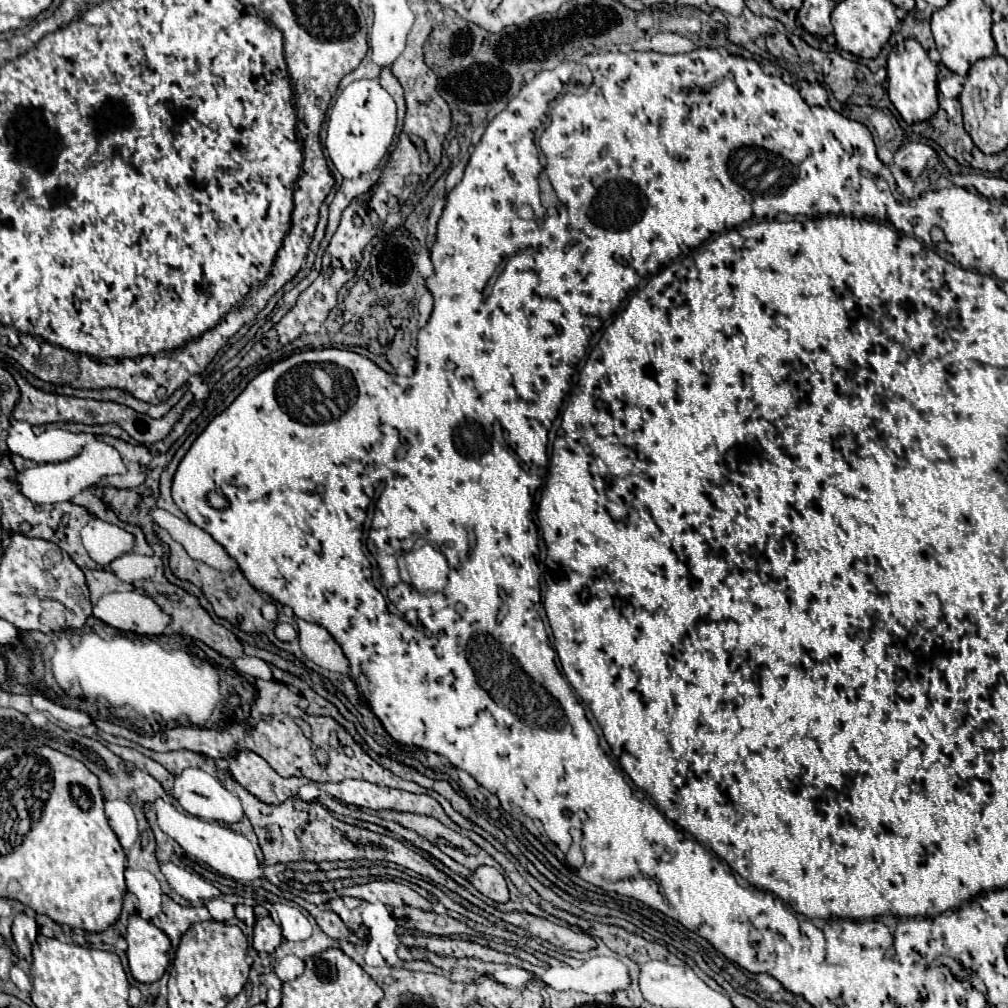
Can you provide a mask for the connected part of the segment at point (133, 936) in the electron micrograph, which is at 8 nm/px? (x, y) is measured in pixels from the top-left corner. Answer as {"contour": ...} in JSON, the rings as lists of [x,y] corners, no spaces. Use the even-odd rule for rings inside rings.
{"contour":[[[135,913],[129,917],[125,941],[129,943],[127,959],[129,959],[131,975],[141,983],[159,981],[159,977],[169,967],[169,959],[171,959],[169,937],[151,921]]]}

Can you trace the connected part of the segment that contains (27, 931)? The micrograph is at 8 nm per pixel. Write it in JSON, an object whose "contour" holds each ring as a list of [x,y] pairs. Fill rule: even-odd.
{"contour":[[[24,913],[15,916],[12,927],[12,938],[17,948],[17,956],[20,959],[31,957],[32,945],[39,933],[39,927],[34,918]]]}

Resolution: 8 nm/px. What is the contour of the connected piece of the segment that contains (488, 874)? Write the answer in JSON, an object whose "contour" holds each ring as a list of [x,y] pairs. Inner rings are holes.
{"contour":[[[481,865],[471,873],[473,887],[477,891],[481,891],[485,897],[497,901],[497,903],[505,903],[509,899],[509,891],[507,891],[507,883],[505,877],[495,869],[495,867],[487,867]]]}

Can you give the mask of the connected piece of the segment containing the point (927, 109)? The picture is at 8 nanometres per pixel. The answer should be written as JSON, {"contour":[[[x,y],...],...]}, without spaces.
{"contour":[[[907,39],[891,51],[889,63],[887,63],[887,83],[889,83],[887,87],[889,99],[895,105],[895,109],[901,113],[905,123],[911,125],[911,123],[927,121],[937,113],[939,109],[937,67],[931,63],[927,51],[915,39]]]}

